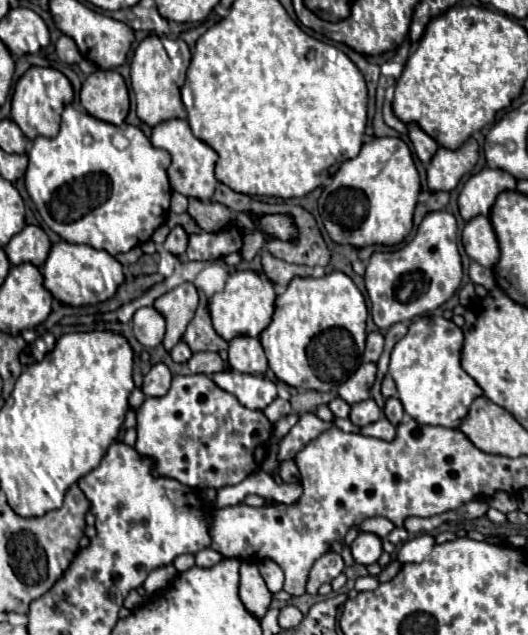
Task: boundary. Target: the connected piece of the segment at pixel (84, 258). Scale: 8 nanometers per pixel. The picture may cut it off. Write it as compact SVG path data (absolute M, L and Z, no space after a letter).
M60 240L52 246L48 260L42 266L44 288L50 294L68 306L86 306L86 304L100 304L110 300L118 286L124 282L122 264L104 250L96 250L86 244L70 244Z

